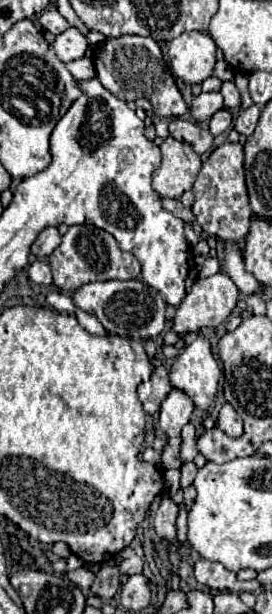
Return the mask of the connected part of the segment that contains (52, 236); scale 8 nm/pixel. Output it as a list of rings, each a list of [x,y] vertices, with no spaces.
[[[46,227],[44,231],[40,231],[40,235],[36,237],[36,241],[32,243],[30,253],[36,259],[46,259],[56,247],[60,245],[60,233],[56,227]]]

